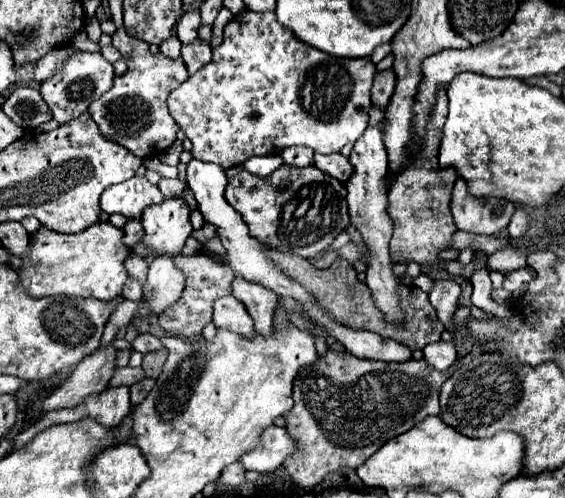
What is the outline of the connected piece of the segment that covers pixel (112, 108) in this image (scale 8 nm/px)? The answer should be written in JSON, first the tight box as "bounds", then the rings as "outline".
{"bounds":[88,27,188,159],"outline":[[[118,27],[118,31],[112,35],[112,45],[126,57],[128,69],[124,75],[114,77],[112,89],[96,99],[88,111],[92,113],[106,139],[124,145],[142,159],[158,155],[176,141],[176,133],[180,129],[168,113],[166,97],[172,89],[182,85],[184,79],[188,79],[186,65],[180,57],[168,59],[160,53],[152,55],[148,51],[148,45],[132,37],[124,27]]]}

